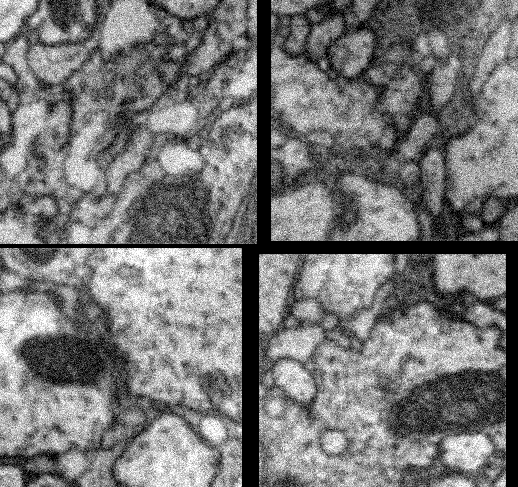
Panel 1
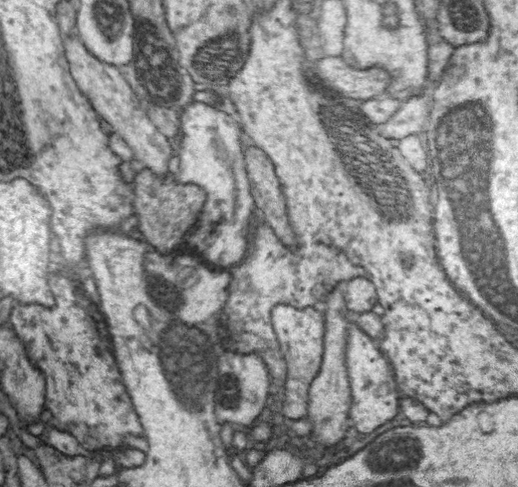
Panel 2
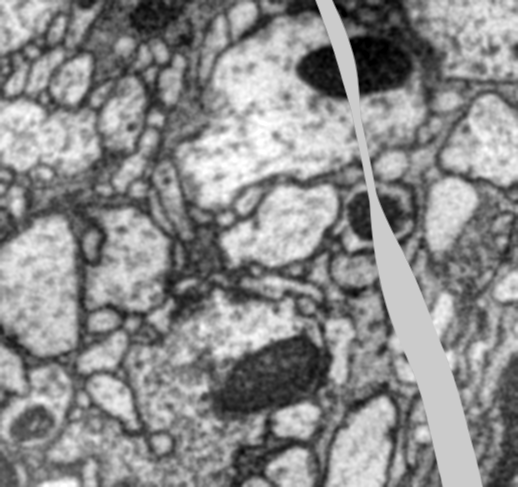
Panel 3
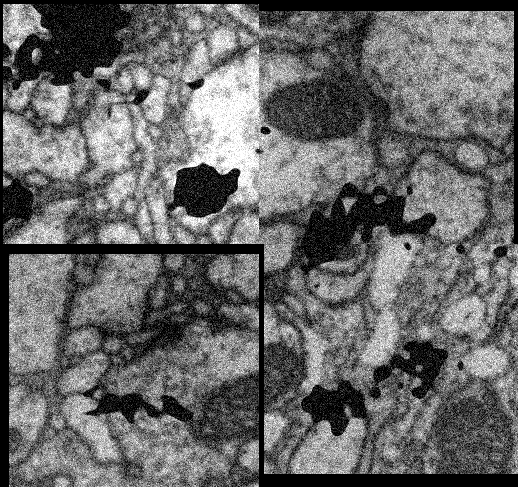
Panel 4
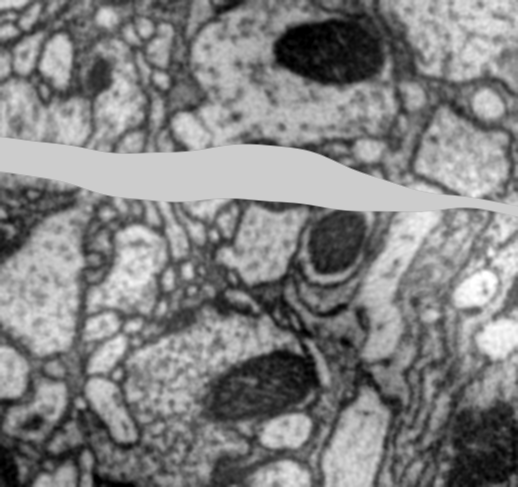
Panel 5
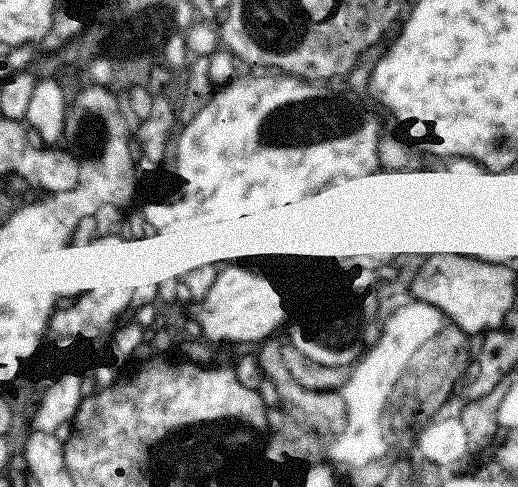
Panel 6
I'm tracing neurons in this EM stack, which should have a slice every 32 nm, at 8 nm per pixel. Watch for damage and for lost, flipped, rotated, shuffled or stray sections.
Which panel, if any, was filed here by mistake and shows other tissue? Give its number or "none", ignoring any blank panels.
2

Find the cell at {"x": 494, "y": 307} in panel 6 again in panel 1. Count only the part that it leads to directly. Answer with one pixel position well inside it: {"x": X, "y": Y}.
{"x": 166, "y": 464}

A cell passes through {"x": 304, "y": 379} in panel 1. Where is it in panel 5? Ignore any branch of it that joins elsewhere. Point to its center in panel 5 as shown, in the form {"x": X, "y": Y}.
{"x": 105, "y": 399}

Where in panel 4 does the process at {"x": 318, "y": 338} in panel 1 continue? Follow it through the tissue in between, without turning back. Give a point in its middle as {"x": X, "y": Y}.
{"x": 84, "y": 378}

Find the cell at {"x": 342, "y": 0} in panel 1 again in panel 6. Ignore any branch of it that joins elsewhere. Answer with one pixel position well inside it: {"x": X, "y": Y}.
{"x": 20, "y": 57}

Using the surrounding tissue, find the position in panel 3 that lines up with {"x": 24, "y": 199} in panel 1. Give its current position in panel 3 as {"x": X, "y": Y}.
{"x": 359, "y": 409}

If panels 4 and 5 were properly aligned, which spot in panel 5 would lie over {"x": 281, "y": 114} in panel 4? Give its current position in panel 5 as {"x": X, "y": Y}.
{"x": 296, "y": 55}

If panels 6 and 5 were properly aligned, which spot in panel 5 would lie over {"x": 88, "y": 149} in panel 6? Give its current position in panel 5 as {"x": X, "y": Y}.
{"x": 98, "y": 85}

